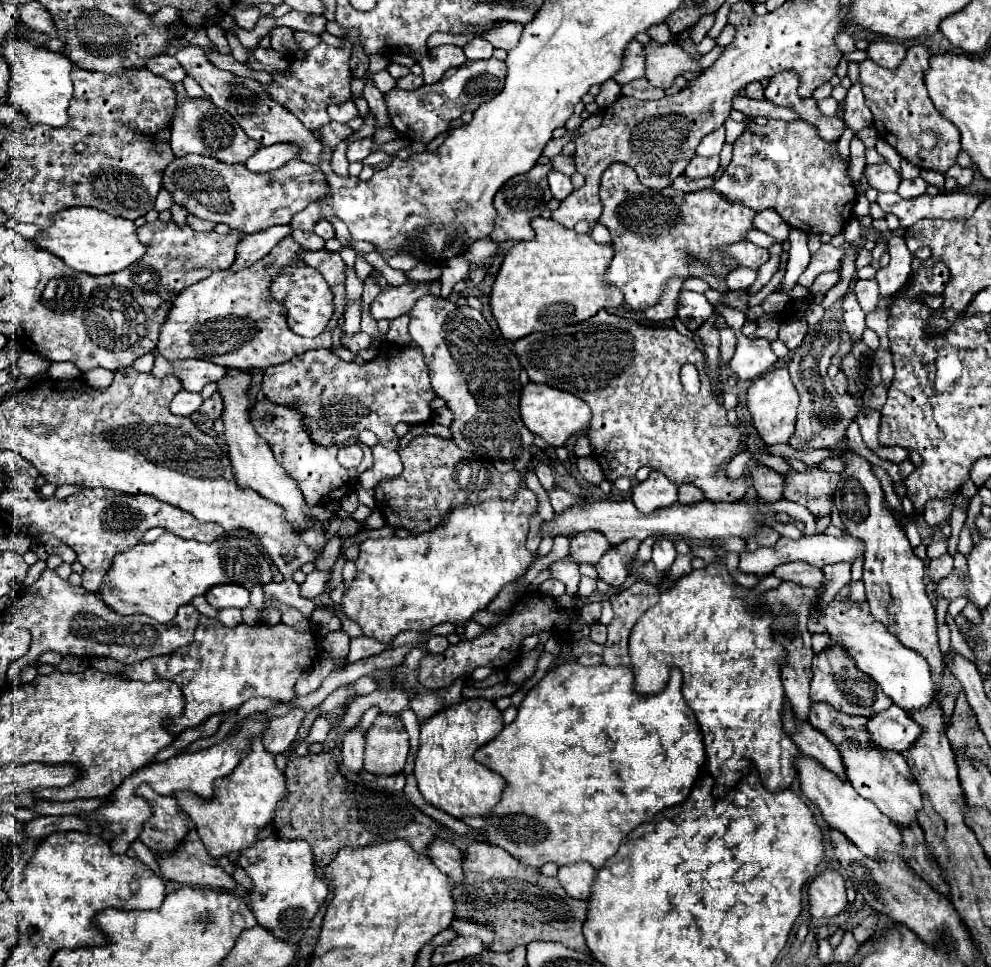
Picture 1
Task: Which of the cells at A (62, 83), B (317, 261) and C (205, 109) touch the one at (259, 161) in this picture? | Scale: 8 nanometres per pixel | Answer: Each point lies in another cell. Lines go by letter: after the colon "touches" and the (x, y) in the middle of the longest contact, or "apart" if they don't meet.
A: apart
B: apart
C: touches (251, 154)

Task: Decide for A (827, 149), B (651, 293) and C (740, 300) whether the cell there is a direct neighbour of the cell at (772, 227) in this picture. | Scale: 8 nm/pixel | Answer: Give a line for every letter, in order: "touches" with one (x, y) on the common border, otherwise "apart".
A: touches (777, 213)
B: touches (753, 221)
C: apart

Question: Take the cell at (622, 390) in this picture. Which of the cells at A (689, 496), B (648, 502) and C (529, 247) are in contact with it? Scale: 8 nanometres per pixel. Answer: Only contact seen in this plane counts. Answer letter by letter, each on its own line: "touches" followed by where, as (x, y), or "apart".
A: touches (696, 486)
B: touches (666, 476)
C: touches (560, 325)

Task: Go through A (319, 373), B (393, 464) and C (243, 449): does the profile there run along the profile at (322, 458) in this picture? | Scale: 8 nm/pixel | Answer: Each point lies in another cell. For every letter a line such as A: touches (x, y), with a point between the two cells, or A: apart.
A: touches (303, 422)
B: touches (366, 469)
C: touches (277, 461)

